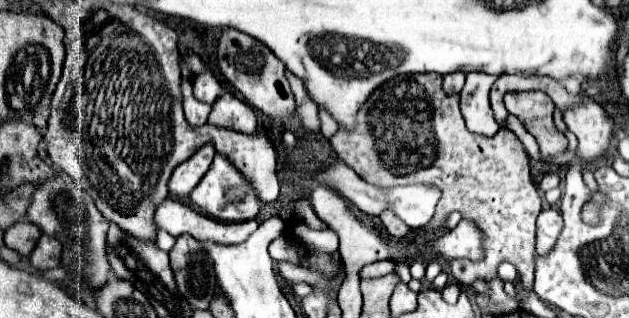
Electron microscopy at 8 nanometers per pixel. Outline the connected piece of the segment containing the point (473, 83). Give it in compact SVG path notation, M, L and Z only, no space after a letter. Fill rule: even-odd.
M471 72L467 74L467 82L461 96L461 114L467 122L467 128L471 132L477 132L481 136L495 136L499 132L499 124L493 118L491 106L489 106L489 90L495 84L499 76L495 74L483 74L483 72Z

